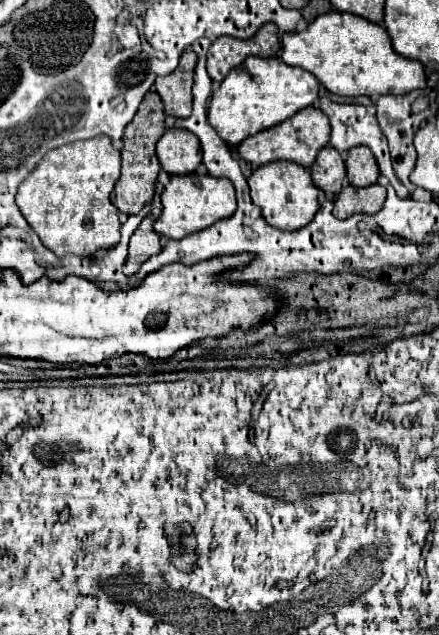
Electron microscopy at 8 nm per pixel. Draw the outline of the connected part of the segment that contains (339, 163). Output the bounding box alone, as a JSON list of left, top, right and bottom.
[311,146,345,196]

